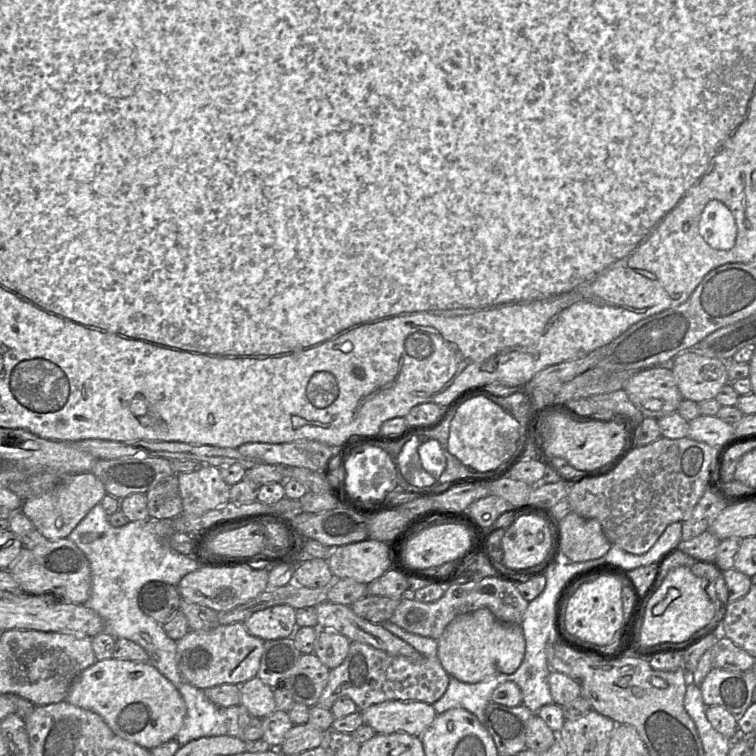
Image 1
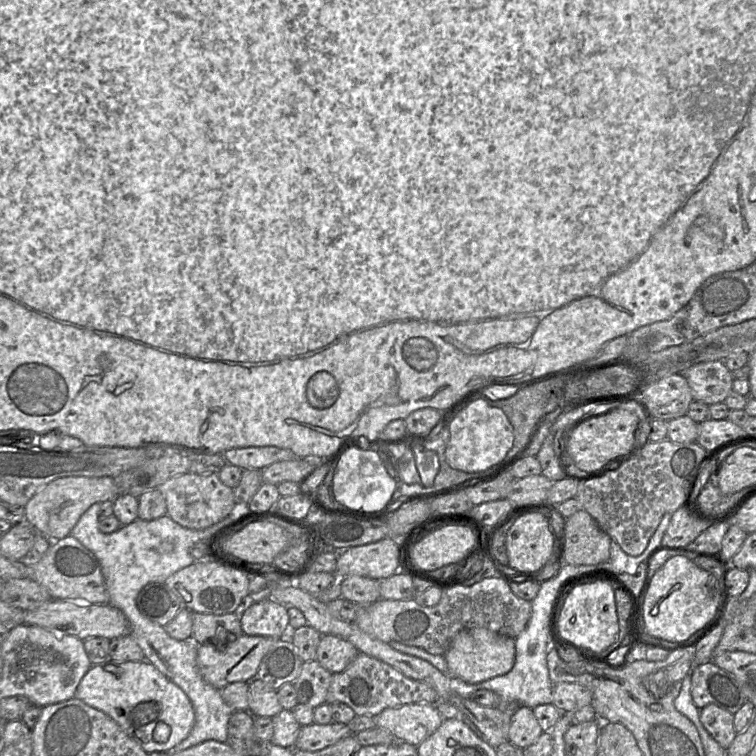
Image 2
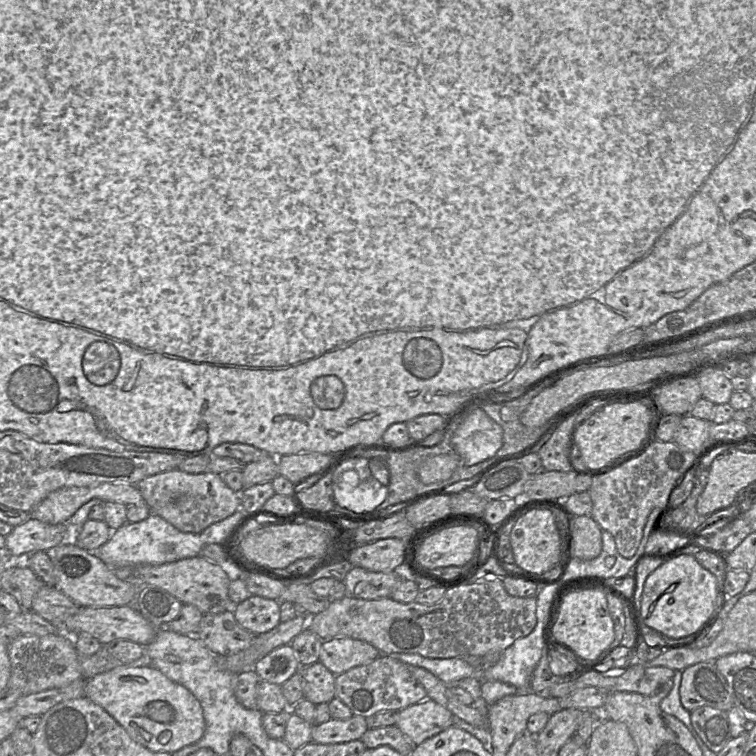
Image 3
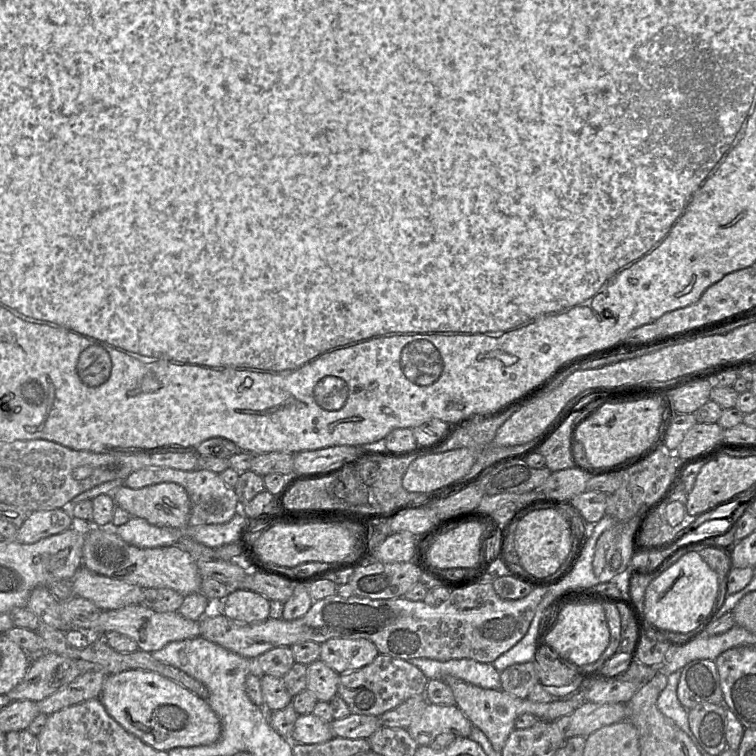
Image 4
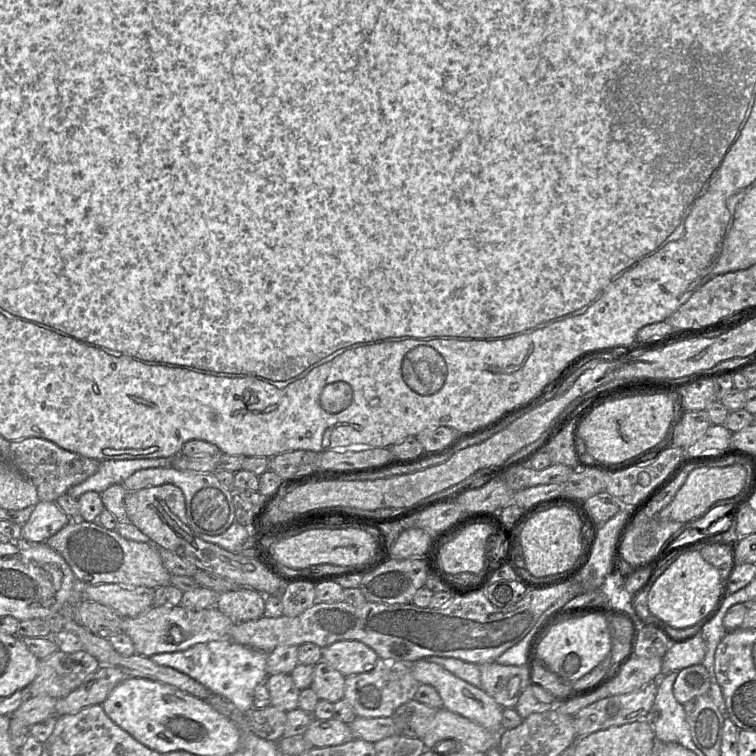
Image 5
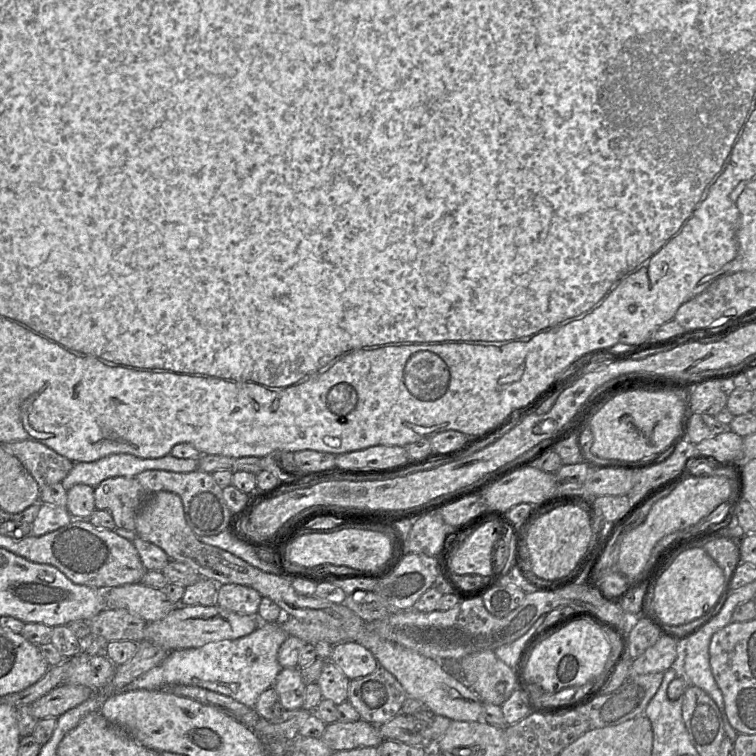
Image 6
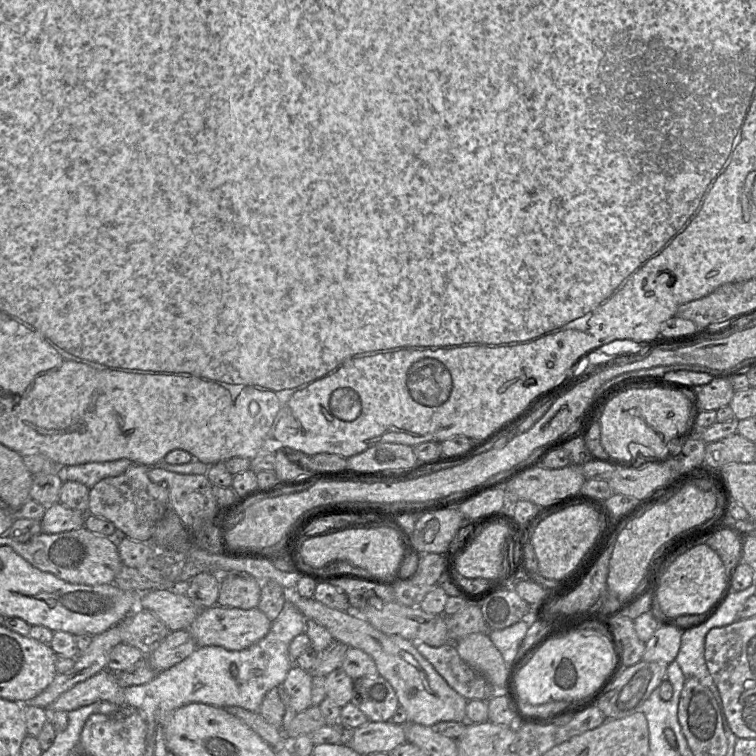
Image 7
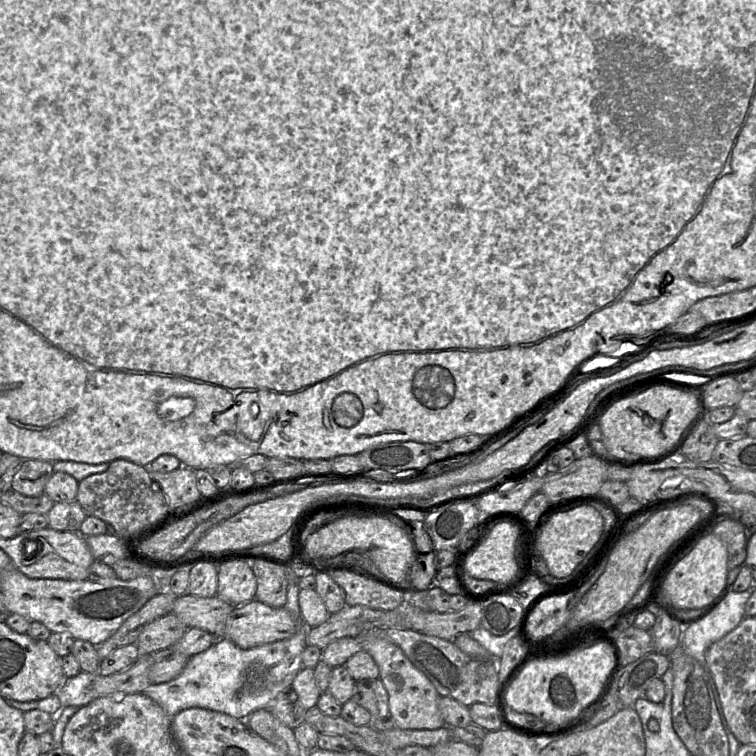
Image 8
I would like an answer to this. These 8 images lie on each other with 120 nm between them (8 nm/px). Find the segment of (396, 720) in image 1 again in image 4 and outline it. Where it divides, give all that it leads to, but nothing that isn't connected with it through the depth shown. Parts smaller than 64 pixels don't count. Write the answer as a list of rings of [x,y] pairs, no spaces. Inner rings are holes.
[[[428,702],[419,721],[406,730],[419,746],[430,744],[441,734],[453,734],[467,738],[473,728],[470,720],[456,706],[444,706]]]

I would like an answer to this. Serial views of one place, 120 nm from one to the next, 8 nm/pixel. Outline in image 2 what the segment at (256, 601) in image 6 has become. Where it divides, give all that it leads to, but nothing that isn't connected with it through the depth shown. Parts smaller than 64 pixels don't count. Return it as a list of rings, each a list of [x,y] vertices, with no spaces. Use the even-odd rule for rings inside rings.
[[[264,599],[250,604],[240,615],[244,634],[281,638],[289,630],[287,606]]]

